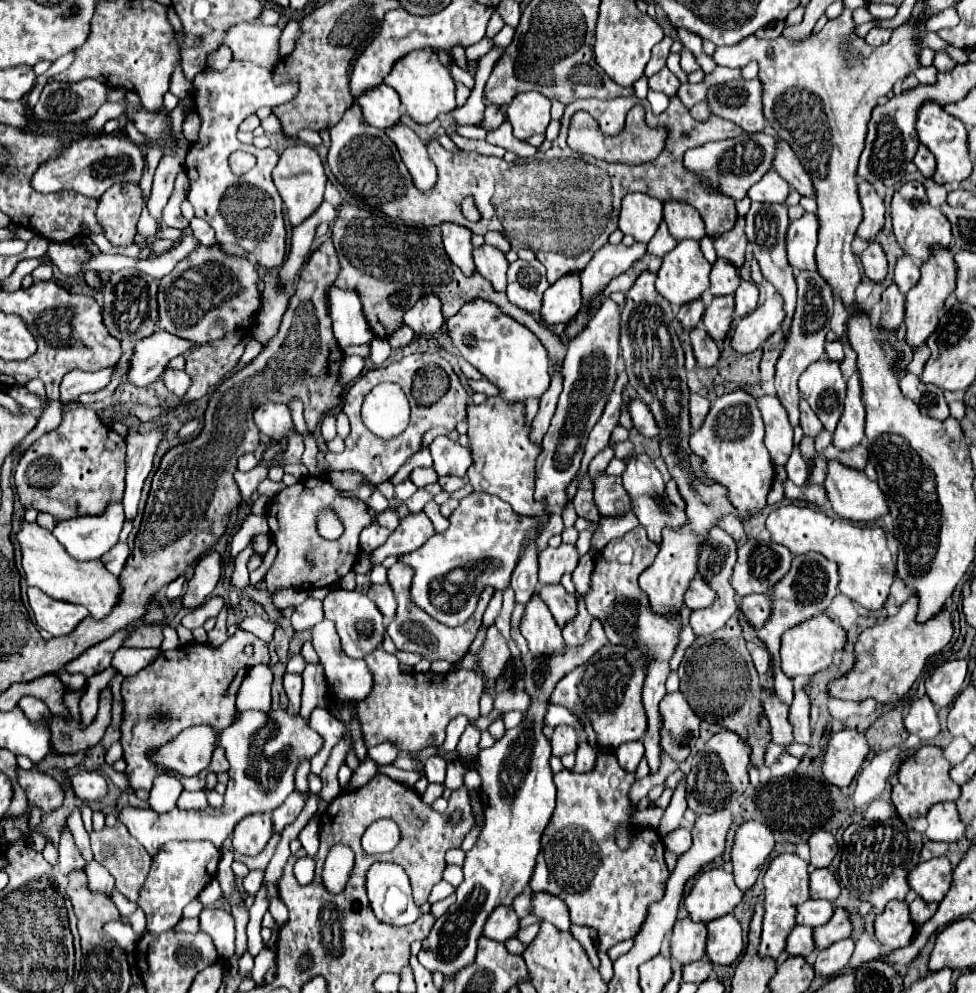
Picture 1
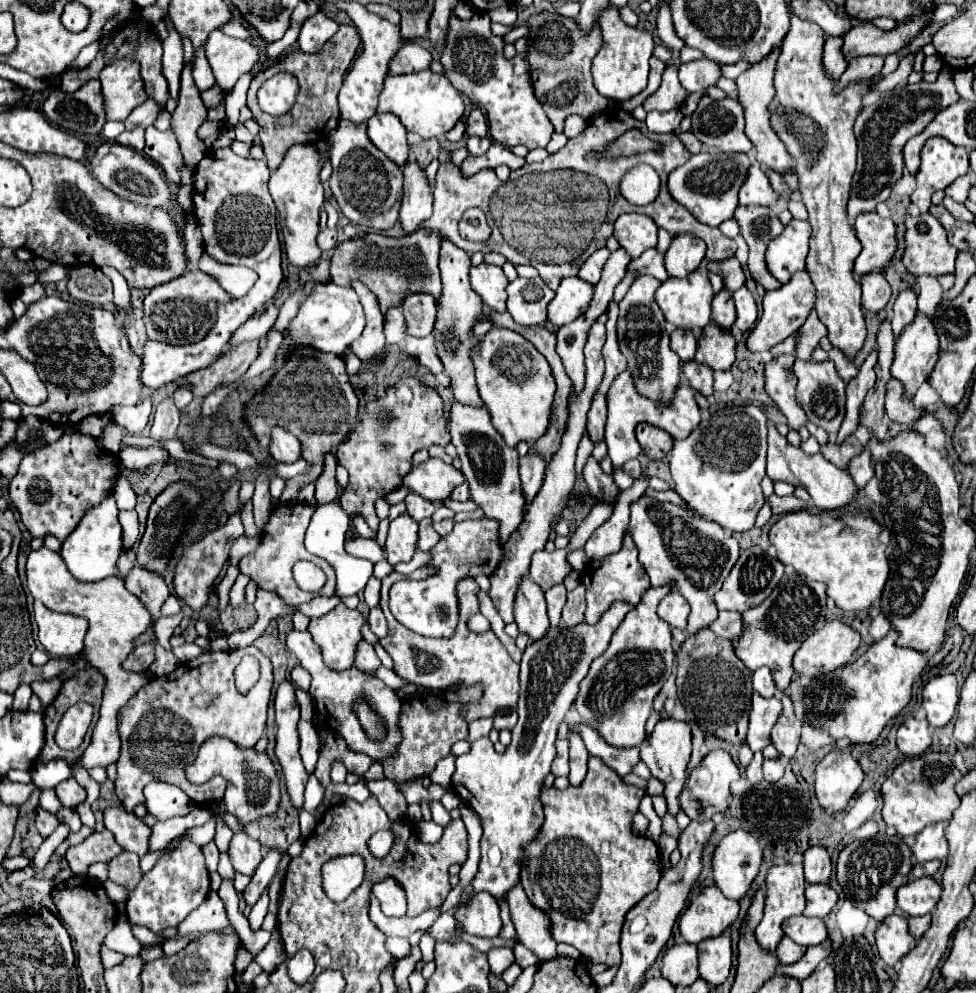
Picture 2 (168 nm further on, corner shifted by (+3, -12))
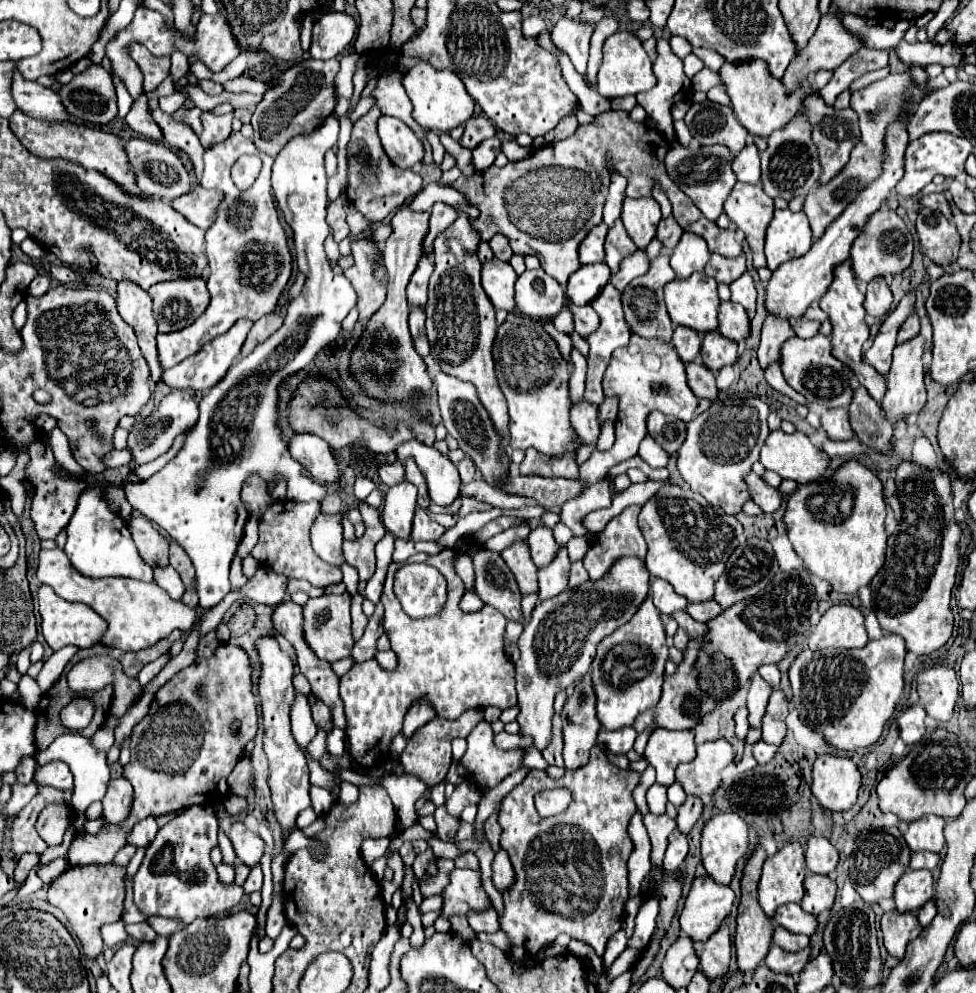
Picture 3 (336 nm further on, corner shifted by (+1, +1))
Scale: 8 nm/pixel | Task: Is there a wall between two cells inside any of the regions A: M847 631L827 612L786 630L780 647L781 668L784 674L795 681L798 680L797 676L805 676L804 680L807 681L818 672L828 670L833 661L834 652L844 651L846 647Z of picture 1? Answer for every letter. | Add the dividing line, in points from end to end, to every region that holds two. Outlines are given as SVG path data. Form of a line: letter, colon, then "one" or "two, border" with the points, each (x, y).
A: one

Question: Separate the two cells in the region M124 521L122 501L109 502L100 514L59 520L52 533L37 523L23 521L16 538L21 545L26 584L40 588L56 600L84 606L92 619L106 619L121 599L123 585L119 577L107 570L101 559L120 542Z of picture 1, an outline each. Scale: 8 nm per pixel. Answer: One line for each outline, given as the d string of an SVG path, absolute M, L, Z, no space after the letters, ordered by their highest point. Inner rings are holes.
M111 501L104 511L96 515L77 516L69 520L56 522L52 534L64 546L65 551L72 559L79 563L102 559L115 544L120 542L120 533L126 521L122 501Z
M23 521L16 538L21 545L22 568L29 587L40 588L56 600L84 606L95 620L106 619L114 611L114 606L123 595L123 585L119 577L107 570L101 559L79 563L68 555L54 534L37 523Z

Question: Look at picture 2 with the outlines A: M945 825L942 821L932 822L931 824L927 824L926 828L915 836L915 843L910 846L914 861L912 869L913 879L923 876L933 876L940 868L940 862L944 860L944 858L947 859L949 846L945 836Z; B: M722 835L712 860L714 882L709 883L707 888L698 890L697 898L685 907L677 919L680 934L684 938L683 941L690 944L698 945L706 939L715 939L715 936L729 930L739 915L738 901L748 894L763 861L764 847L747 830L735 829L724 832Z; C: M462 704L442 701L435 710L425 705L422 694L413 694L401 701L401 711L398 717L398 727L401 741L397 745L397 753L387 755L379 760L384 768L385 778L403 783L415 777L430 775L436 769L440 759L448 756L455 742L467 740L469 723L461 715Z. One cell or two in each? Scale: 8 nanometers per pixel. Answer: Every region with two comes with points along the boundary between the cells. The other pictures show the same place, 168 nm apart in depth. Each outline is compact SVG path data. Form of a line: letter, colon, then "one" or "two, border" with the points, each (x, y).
A: two, border (941, 860), (931, 859), (914, 862)
B: two, border (713, 882), (728, 898), (734, 899), (737, 902)
C: one

